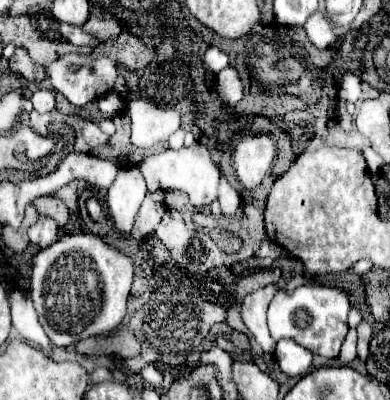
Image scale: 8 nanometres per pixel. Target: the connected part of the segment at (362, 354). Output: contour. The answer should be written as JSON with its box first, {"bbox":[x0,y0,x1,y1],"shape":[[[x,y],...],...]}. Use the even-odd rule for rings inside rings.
{"bbox":[356,320,372,360],"shape":[[[362,320],[356,330],[358,330],[358,358],[366,360],[368,358],[368,344],[372,338],[372,326],[366,320]]]}

